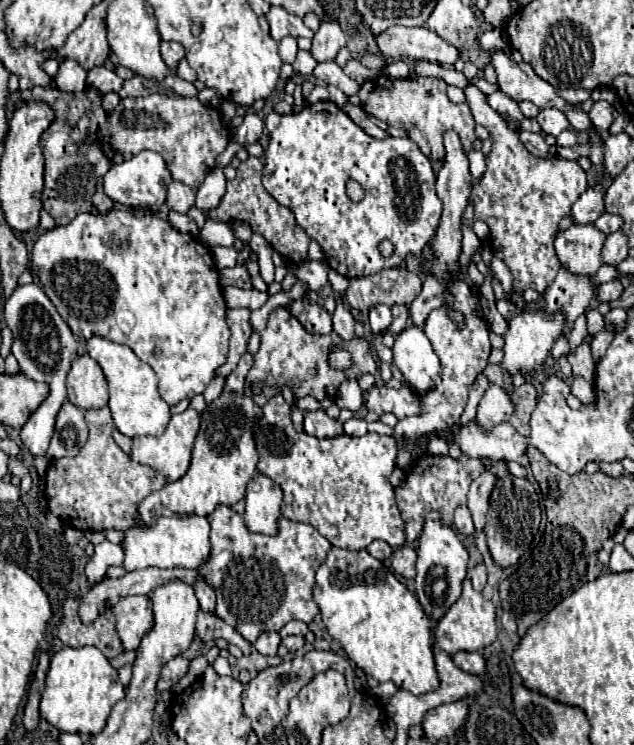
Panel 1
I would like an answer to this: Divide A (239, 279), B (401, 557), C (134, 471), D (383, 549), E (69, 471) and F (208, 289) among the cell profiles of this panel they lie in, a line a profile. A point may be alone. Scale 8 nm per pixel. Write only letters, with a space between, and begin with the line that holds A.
A
B
C E
D
F

